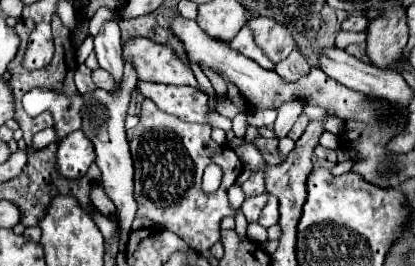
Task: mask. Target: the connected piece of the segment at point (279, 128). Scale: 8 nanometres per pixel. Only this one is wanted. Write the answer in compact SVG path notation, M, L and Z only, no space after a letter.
M289 101L289 103L285 103L285 105L279 107L279 111L277 111L277 121L275 121L275 125L273 125L273 131L275 131L277 139L287 137L291 125L297 121L297 117L299 117L301 111L303 111L303 107L305 107L305 105L303 105L301 101Z

